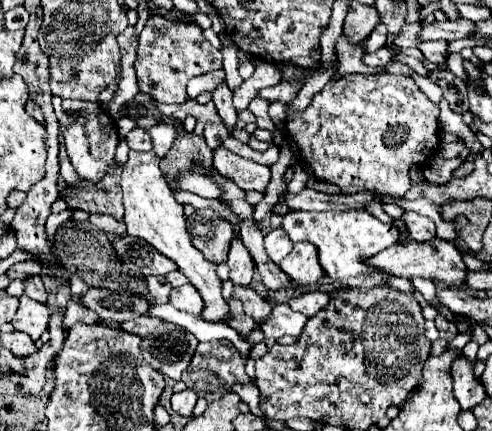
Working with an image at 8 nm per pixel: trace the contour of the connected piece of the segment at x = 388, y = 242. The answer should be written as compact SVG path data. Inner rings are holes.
M289 210L283 216L283 230L289 234L293 242L311 242L319 250L319 262L333 280L343 280L351 276L361 276L361 274L375 274L375 270L367 264L363 264L363 258L369 258L389 246L399 244L399 232L393 224L383 224L377 220L373 214L367 210L347 210L347 212L303 212L303 210Z

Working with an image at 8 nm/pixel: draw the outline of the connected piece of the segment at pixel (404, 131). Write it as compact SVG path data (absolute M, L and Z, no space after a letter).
M347 74L341 80L335 80L331 84L325 84L325 88L315 94L313 102L307 106L305 112L297 112L291 114L287 120L287 132L291 134L291 138L297 142L299 150L301 150L301 160L313 170L315 178L319 180L329 180L333 184L337 184L343 192L347 194L357 194L363 190L375 190L375 192L383 192L383 194L393 194L393 196L401 196L409 190L409 172L413 166L423 166L431 156L433 156L433 146L441 144L441 130L439 130L439 108L419 90L419 86L413 82L411 76L403 76L403 74Z

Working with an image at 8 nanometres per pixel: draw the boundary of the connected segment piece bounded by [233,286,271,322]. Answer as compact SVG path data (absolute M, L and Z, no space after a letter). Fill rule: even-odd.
M243 286L233 288L233 298L239 298L243 302L245 314L251 316L255 322L265 320L271 314L271 306L251 288L243 288Z

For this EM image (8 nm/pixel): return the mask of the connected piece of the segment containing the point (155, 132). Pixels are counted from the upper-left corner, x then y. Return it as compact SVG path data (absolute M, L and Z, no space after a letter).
M159 124L159 126L149 128L147 132L149 132L151 140L153 140L153 150L163 158L169 152L169 148L171 148L171 144L175 140L175 128L171 124Z

